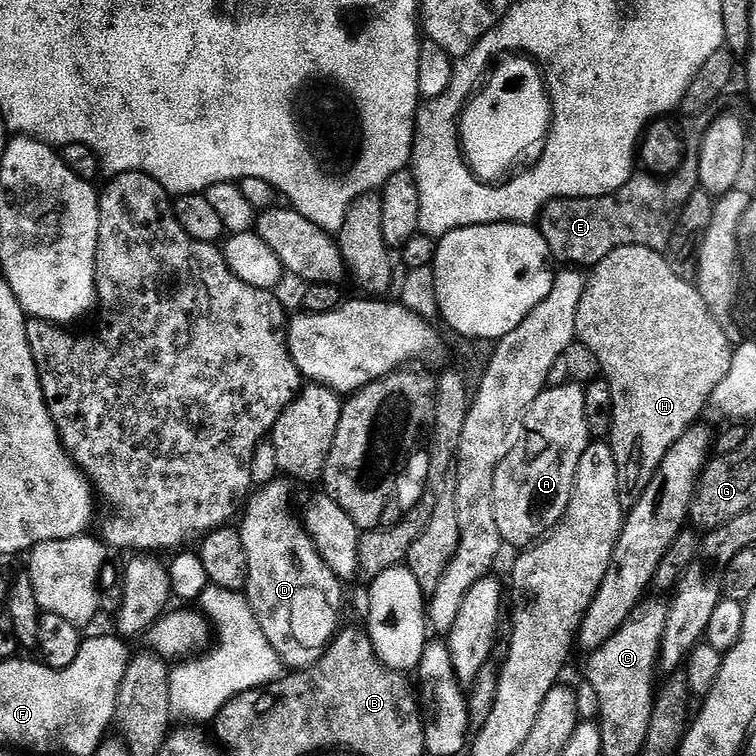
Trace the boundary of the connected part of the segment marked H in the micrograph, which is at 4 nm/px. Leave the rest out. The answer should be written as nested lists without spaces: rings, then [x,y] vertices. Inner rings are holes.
[[[644,246],[616,248],[610,254],[606,254],[606,258],[602,258],[602,262],[598,262],[591,269],[588,286],[582,296],[582,303],[578,306],[576,339],[590,349],[594,358],[598,358],[603,379],[610,382],[610,394],[614,394],[614,422],[612,423],[610,443],[614,450],[614,462],[618,462],[618,486],[621,493],[624,494],[632,491],[635,493],[641,487],[642,482],[654,478],[658,466],[662,466],[662,458],[666,458],[666,454],[672,449],[674,442],[678,442],[678,438],[687,434],[689,428],[697,423],[696,419],[703,414],[704,407],[713,403],[716,393],[720,390],[721,382],[724,381],[730,370],[734,351],[734,345],[726,338],[722,326],[718,326],[718,322],[710,314],[706,302],[702,302],[700,291],[697,290],[695,283],[691,279],[683,280],[668,265],[668,260],[664,255],[663,251]]]

